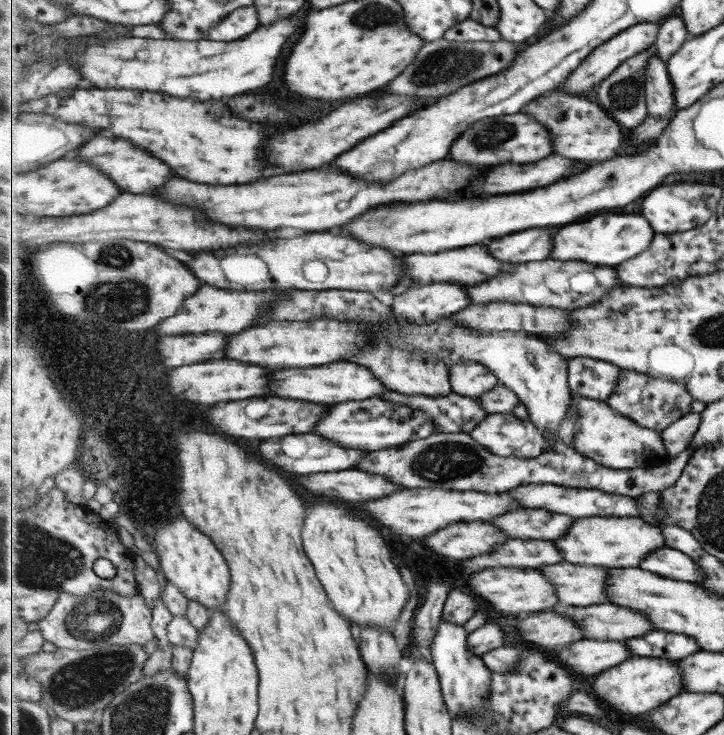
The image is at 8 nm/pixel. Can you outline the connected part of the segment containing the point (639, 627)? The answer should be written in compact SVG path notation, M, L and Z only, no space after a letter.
M561 602L555 606L555 612L573 618L583 629L585 638L589 640L627 640L633 636L645 637L655 632L655 625L643 613L621 608L615 604L599 604L599 606L563 606Z

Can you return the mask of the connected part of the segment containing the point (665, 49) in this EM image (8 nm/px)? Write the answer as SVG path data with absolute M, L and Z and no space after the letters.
M676 14L668 17L661 22L657 42L655 42L658 56L667 62L688 39L689 31L684 18Z

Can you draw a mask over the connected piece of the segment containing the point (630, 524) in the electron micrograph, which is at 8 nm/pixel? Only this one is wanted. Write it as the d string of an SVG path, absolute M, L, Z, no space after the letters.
M581 517L576 518L565 538L555 543L567 562L584 566L638 568L655 550L667 547L663 524L649 524L641 517Z

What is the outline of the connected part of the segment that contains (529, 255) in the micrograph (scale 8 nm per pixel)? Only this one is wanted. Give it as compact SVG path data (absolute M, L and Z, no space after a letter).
M547 228L525 230L505 238L497 238L487 244L489 252L503 262L533 262L547 260L551 256L553 238Z

